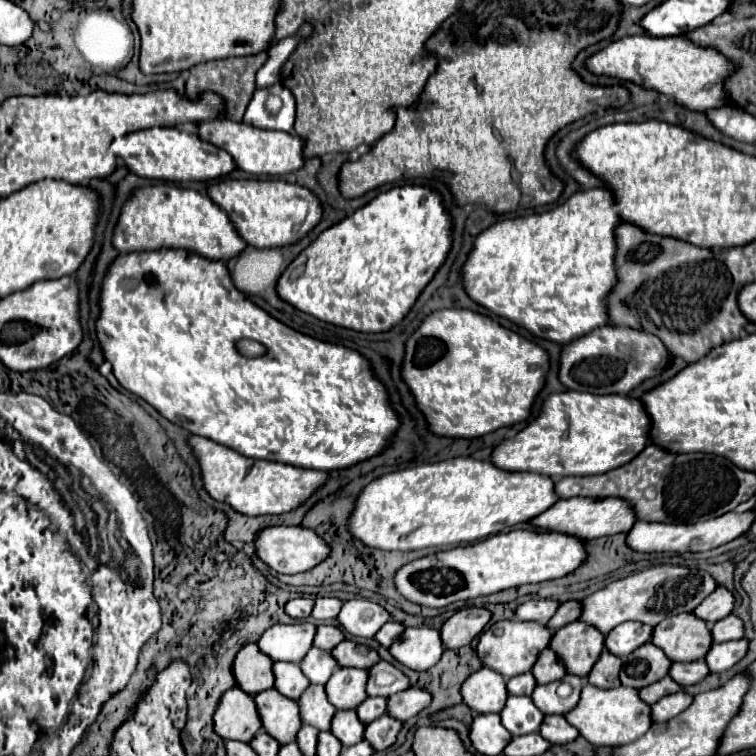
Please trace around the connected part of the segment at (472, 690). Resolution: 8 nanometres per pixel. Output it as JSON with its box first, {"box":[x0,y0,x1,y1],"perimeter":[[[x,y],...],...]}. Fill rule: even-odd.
{"box":[461,668,507,714],"perimeter":[[[481,668],[473,672],[461,686],[463,702],[477,714],[501,712],[507,700],[505,678],[489,668]],[[501,684],[501,686],[495,686]]]}

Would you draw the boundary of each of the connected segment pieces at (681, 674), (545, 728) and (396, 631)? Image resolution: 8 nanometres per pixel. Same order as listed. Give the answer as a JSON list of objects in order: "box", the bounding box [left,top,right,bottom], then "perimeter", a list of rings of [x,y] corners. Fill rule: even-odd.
[{"box":[669,660,709,686],"perimeter":[[[695,660],[695,662],[675,662],[669,668],[669,676],[679,684],[679,686],[691,686],[701,682],[709,674],[709,668],[705,660]]]},{"box":[539,714,579,744],"perimeter":[[[557,714],[543,718],[539,734],[551,744],[567,744],[579,736],[579,732],[563,716],[557,716]]]},{"box":[375,620,405,648],"perimeter":[[[389,620],[389,622],[375,634],[375,640],[377,640],[381,646],[389,648],[389,644],[393,644],[393,640],[397,640],[397,636],[399,636],[403,630],[405,630],[405,628],[403,628],[401,624]]]}]

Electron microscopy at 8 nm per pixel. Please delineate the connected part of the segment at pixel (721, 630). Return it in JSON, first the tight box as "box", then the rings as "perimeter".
{"box":[711,614,743,642],"perimeter":[[[729,614],[723,620],[715,622],[715,626],[711,626],[711,634],[715,638],[715,642],[727,642],[727,640],[739,640],[743,638],[743,622]]]}

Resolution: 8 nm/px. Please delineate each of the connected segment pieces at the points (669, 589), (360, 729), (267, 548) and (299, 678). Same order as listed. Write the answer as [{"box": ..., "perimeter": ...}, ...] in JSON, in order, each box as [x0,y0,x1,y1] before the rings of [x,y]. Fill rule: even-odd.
[{"box":[579,566,715,634],"perimeter":[[[653,566],[627,578],[615,580],[603,586],[601,590],[593,592],[591,596],[583,598],[579,620],[595,626],[603,634],[611,632],[617,624],[627,620],[657,626],[667,616],[693,612],[693,608],[701,604],[701,600],[705,600],[715,588],[715,580],[705,570],[691,570],[685,566]]]},{"box":[331,710,365,748],"perimeter":[[[339,710],[331,720],[331,734],[347,748],[363,740],[365,724],[357,718],[355,710]]]},{"box":[255,526,329,574],"perimeter":[[[267,526],[257,532],[255,538],[255,554],[273,570],[281,574],[299,574],[313,566],[317,566],[329,550],[325,548],[323,540],[309,528],[303,526]]]},{"box":[273,662,309,700],"perimeter":[[[275,662],[273,664],[273,676],[275,676],[275,690],[283,696],[289,696],[291,700],[297,700],[301,692],[309,686],[309,680],[305,680],[299,664],[285,664]]]}]

